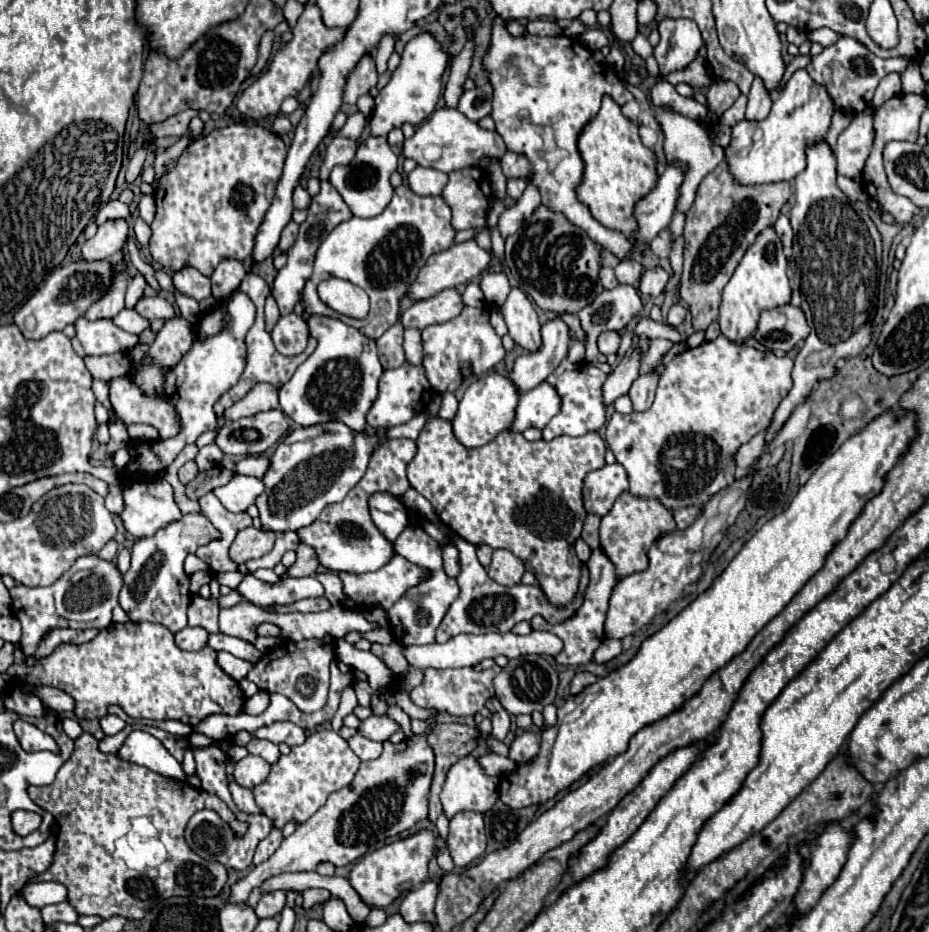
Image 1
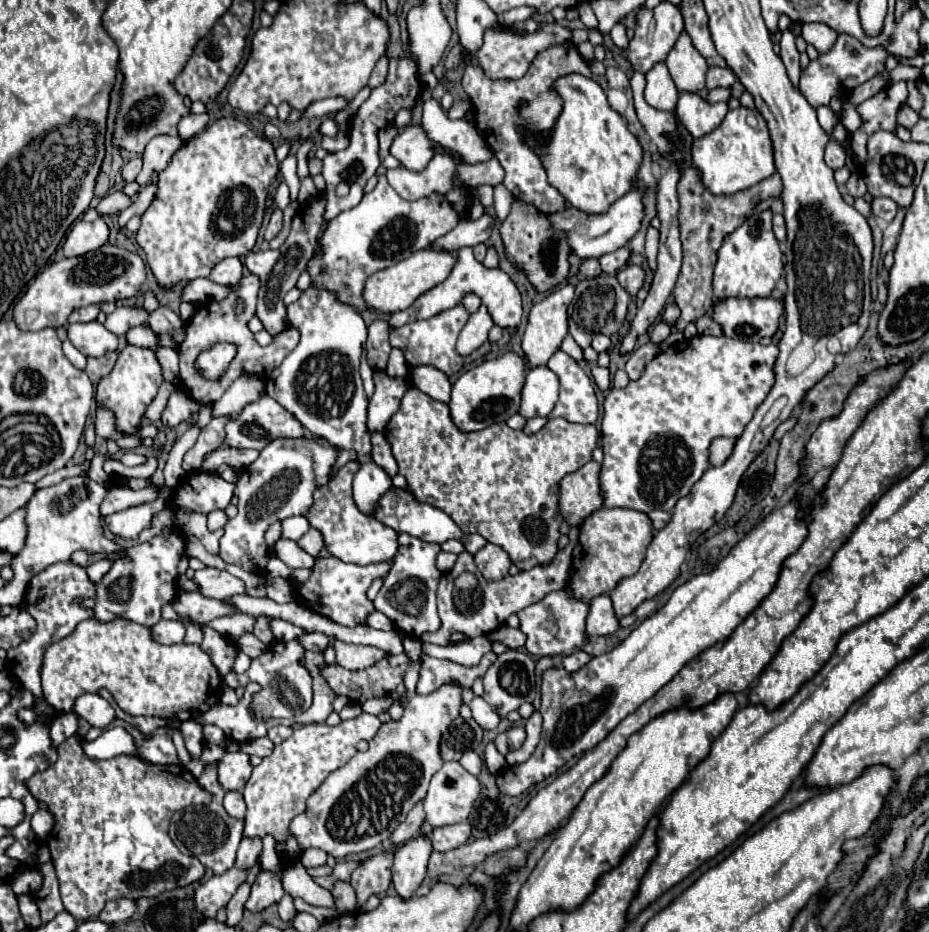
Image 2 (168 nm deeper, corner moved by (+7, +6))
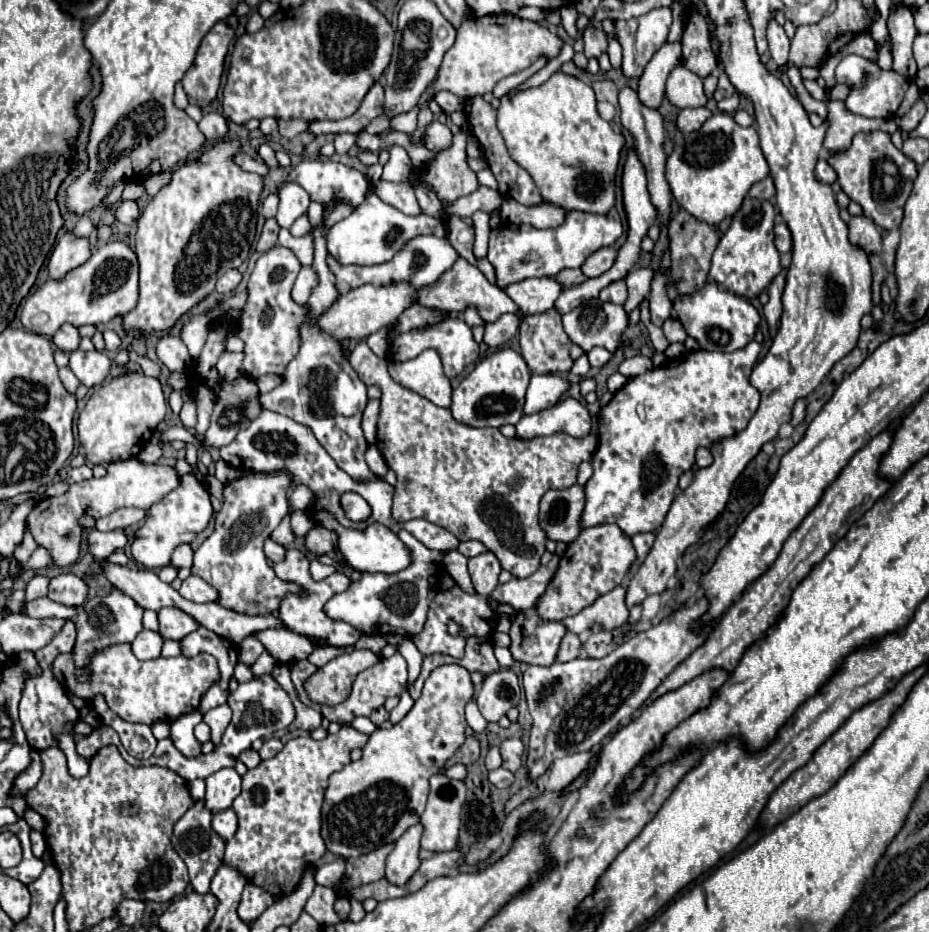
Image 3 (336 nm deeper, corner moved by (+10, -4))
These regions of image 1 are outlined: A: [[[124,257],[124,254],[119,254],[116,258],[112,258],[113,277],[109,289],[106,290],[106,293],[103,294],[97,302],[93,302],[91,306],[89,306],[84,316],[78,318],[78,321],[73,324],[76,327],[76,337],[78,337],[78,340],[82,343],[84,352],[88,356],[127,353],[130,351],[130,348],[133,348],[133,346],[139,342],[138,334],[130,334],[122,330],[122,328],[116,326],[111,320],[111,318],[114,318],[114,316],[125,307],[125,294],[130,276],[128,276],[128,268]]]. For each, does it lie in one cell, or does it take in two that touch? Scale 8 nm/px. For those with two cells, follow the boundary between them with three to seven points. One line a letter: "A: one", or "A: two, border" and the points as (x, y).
A: two, border (84, 315), (89, 319), (101, 317), (108, 317), (110, 319)

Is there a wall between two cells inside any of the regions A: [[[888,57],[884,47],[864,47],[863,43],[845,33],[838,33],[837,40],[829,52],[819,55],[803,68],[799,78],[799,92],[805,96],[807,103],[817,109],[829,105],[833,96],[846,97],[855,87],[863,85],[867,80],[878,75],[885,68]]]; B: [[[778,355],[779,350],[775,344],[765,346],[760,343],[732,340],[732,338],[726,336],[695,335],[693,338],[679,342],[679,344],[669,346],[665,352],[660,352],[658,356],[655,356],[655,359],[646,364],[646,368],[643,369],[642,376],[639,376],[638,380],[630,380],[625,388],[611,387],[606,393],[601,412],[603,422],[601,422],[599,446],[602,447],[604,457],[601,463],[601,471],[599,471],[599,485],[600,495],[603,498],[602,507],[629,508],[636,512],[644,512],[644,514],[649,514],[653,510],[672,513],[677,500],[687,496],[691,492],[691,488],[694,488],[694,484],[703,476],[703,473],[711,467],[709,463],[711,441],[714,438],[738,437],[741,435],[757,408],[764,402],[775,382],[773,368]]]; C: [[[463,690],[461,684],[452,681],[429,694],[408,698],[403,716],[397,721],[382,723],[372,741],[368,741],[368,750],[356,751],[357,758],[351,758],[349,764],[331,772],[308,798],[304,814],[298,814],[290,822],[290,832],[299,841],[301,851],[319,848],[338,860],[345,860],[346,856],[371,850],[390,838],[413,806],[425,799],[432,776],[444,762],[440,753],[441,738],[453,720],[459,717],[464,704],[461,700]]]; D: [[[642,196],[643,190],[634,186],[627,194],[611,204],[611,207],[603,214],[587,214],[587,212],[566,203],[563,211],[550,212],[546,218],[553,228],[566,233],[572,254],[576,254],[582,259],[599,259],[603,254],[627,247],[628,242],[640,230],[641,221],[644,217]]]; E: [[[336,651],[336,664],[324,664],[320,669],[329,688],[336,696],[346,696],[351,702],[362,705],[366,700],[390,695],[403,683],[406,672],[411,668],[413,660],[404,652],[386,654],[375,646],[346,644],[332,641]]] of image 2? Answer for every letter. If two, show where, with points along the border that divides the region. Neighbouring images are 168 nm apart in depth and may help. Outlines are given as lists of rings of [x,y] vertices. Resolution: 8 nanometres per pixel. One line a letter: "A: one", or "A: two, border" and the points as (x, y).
A: one
B: one
C: one
D: one
E: two, border (386, 655), (369, 666), (354, 670), (342, 667), (338, 663), (336, 664)

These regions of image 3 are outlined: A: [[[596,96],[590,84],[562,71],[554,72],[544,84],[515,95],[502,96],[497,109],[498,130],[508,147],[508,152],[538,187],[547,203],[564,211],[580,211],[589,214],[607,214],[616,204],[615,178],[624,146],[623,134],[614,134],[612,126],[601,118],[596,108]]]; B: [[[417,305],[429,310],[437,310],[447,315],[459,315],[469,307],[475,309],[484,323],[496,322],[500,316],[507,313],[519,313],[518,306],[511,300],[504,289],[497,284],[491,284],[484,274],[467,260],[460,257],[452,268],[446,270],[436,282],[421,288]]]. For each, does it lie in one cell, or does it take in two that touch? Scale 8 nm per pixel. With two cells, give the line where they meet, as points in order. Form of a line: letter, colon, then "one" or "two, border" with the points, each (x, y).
A: one
B: one

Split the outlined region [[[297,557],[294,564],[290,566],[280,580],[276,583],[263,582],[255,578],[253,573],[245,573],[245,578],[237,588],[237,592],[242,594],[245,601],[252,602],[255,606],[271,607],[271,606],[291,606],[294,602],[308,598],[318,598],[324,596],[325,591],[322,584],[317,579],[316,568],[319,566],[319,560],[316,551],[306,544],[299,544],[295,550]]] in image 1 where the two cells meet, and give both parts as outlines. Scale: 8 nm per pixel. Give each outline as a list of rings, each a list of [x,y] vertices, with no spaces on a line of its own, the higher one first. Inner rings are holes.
[[[299,544],[298,549],[295,551],[297,554],[296,561],[286,570],[281,579],[316,576],[316,568],[319,566],[316,551],[306,544]]]
[[[245,573],[237,592],[255,606],[291,606],[294,602],[324,596],[325,591],[315,575],[305,578],[280,579],[276,583],[263,582],[253,573]]]

